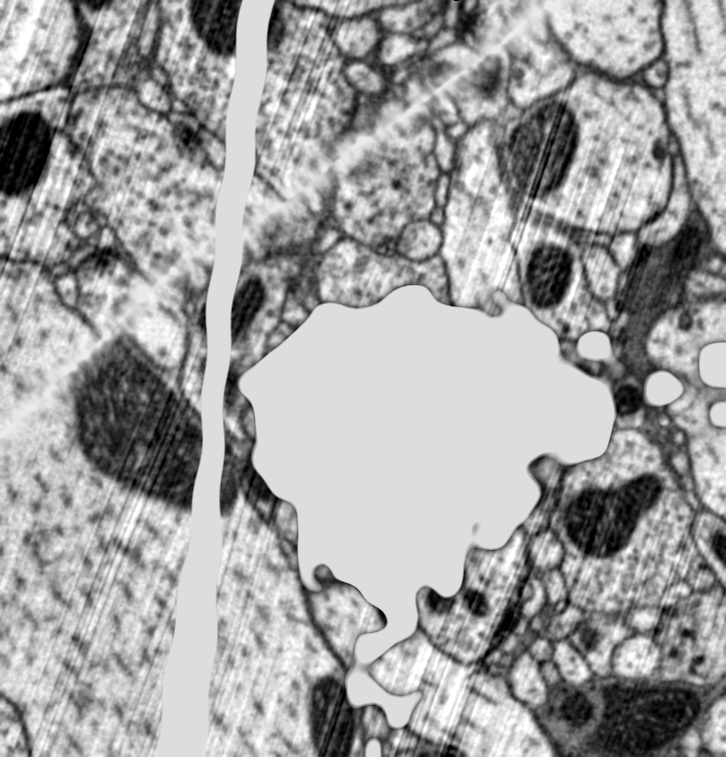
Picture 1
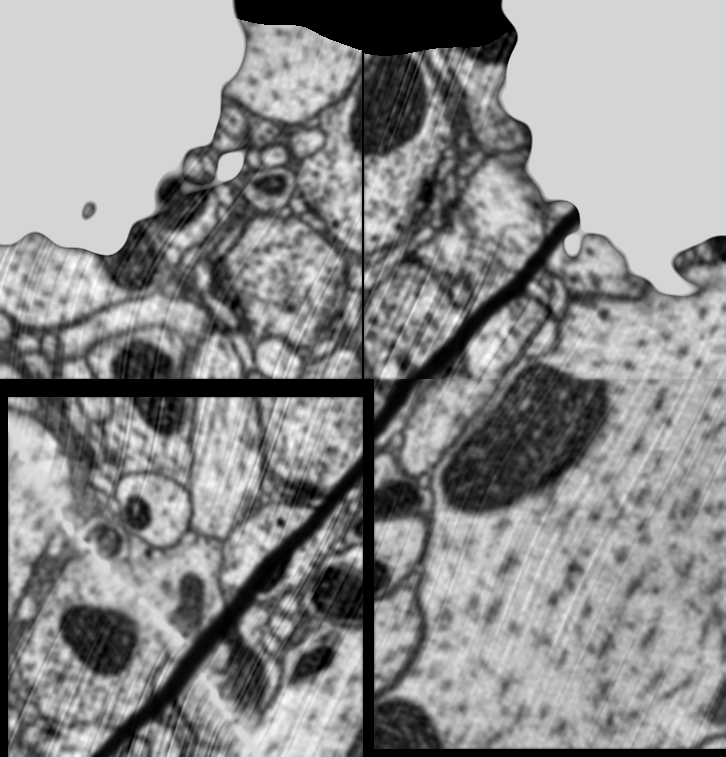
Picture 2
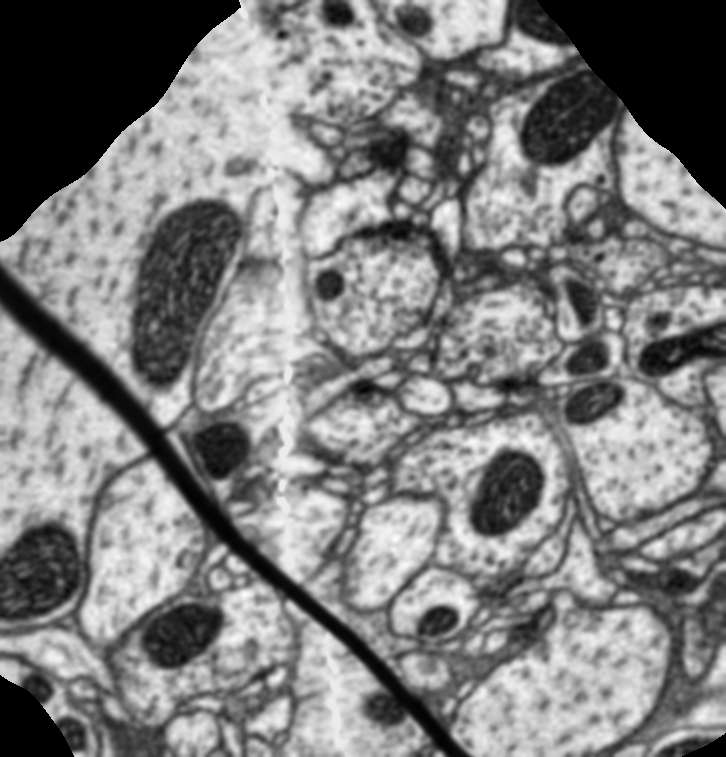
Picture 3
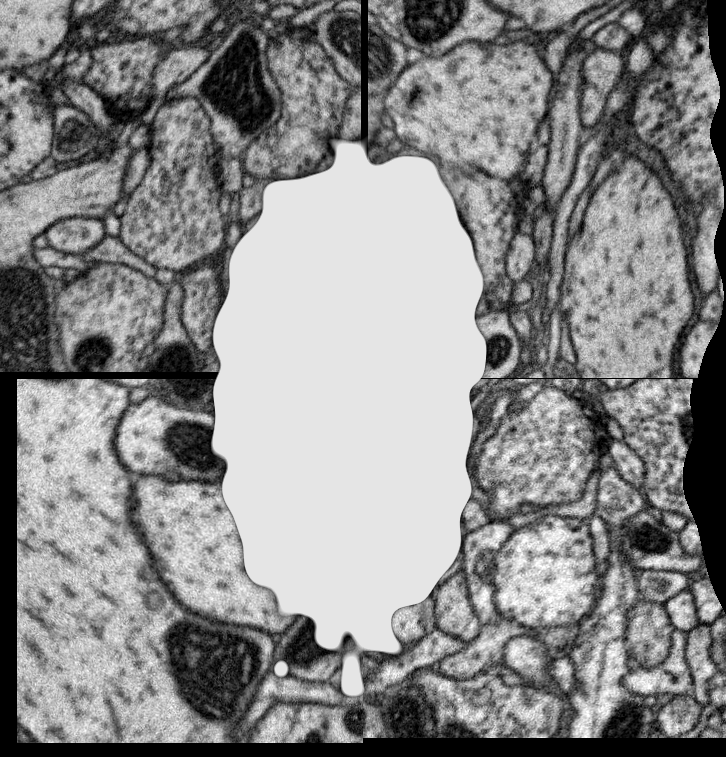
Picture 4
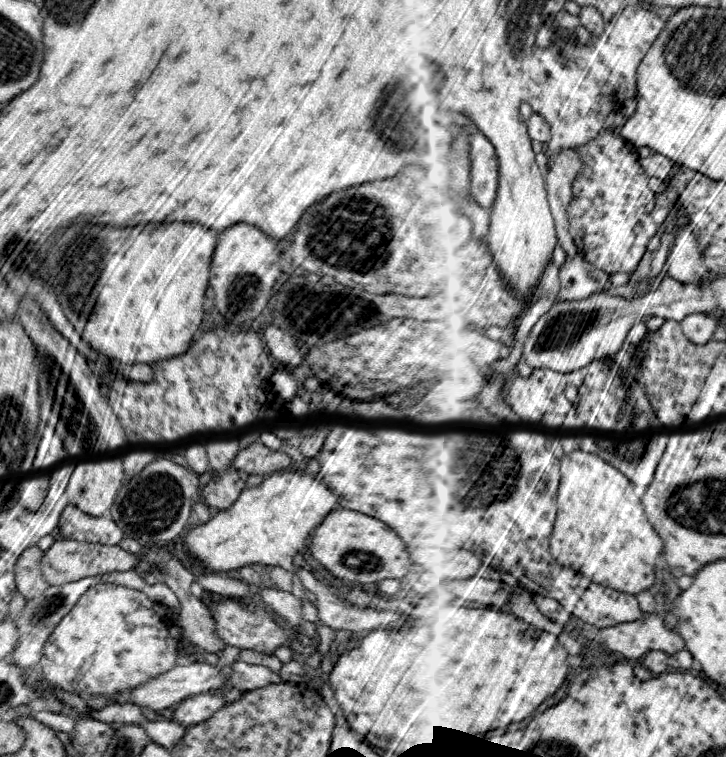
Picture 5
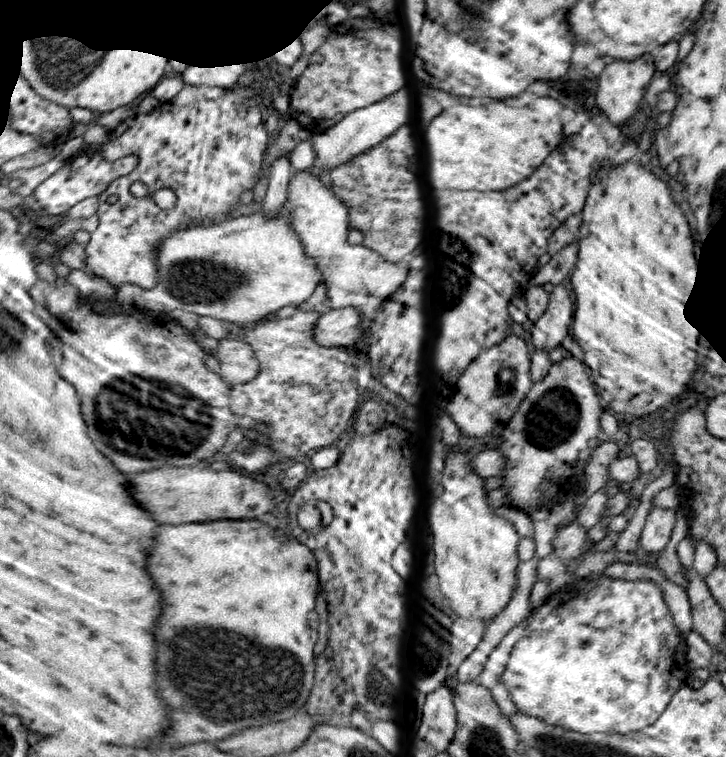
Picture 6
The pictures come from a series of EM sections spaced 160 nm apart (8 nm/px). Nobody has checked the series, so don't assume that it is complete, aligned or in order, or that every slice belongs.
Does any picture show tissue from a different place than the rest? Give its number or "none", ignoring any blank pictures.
none

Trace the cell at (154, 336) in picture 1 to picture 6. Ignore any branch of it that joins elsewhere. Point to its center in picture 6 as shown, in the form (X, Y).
(208, 153)

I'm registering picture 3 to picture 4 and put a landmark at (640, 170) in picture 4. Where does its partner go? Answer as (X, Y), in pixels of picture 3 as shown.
(679, 613)

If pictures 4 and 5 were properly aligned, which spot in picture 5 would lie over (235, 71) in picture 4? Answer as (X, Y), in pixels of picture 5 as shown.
(595, 321)

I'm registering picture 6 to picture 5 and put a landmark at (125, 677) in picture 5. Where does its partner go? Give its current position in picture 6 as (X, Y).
(634, 641)

